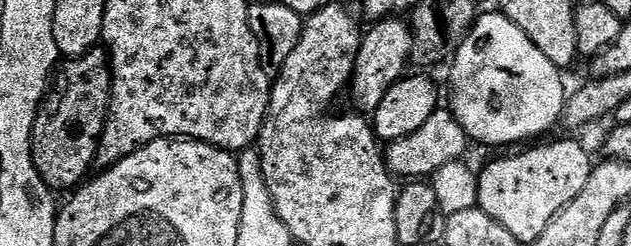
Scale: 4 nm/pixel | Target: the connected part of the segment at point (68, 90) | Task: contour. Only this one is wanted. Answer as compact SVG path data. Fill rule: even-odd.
M95 48L65 64L62 78L66 83L54 95L49 95L44 109L37 115L33 131L34 166L54 192L73 191L91 173L90 165L95 165L98 141L106 127L110 105L112 75L105 49Z

